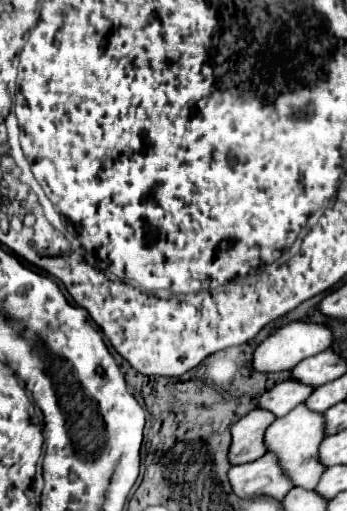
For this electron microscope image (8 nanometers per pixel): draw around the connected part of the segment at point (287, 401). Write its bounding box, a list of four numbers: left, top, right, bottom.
[259,380,313,418]

